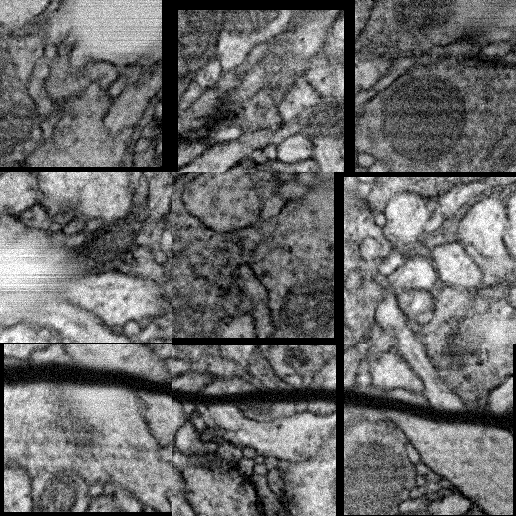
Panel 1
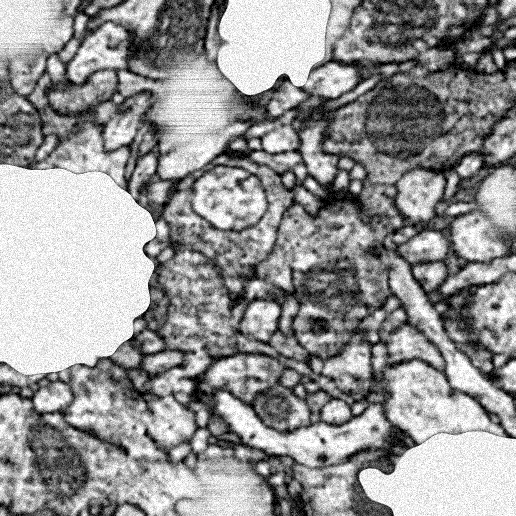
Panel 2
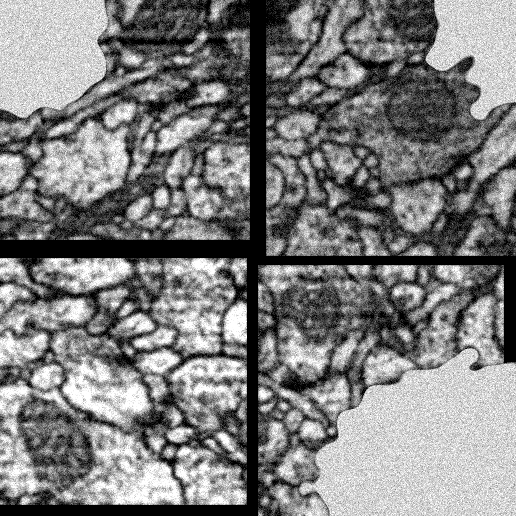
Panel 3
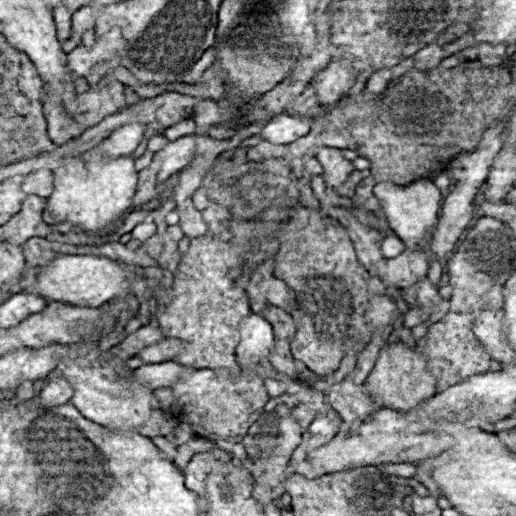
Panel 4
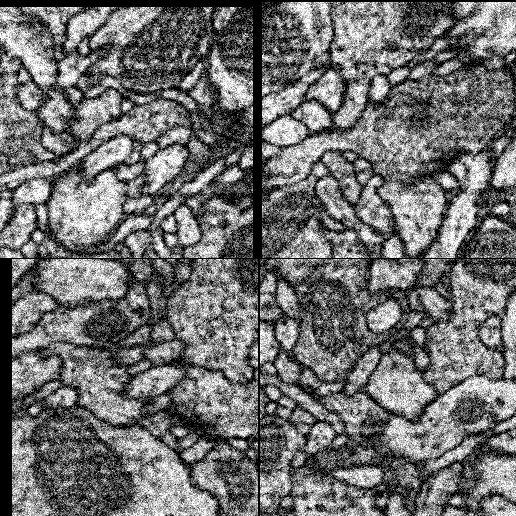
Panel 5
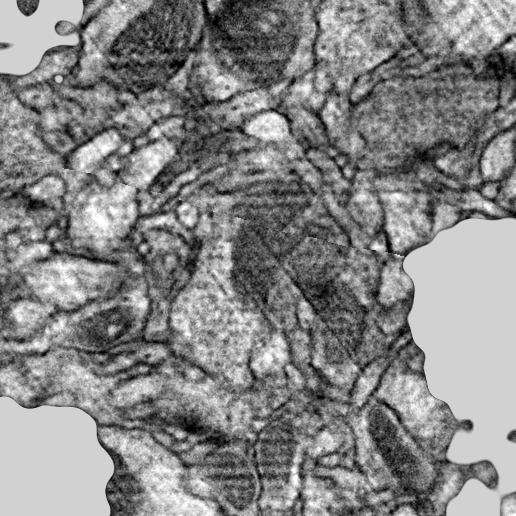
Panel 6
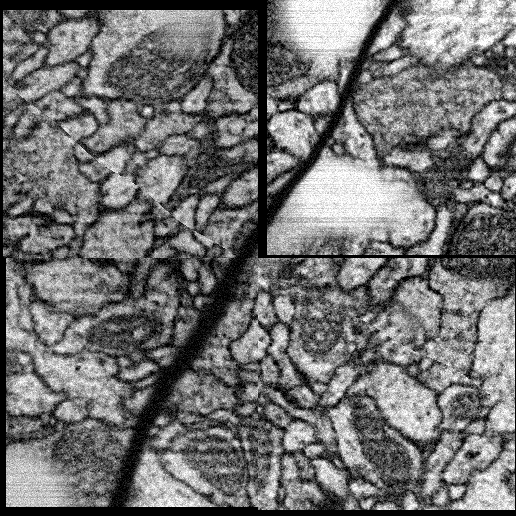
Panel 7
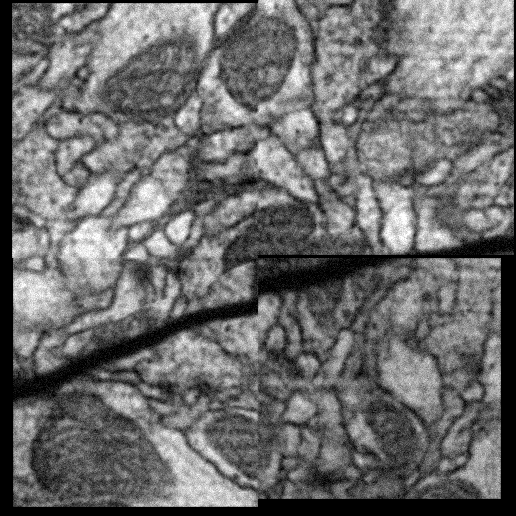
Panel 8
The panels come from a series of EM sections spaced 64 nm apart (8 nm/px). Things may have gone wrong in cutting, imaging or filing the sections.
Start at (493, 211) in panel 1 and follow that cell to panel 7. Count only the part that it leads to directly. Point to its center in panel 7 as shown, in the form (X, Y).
(504, 134)

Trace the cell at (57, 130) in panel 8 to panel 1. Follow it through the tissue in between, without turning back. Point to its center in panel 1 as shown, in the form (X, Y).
(25, 50)

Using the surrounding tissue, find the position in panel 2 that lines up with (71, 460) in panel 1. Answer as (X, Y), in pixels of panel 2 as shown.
(55, 495)

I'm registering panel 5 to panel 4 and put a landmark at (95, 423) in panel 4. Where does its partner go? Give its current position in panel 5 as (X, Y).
(106, 424)

